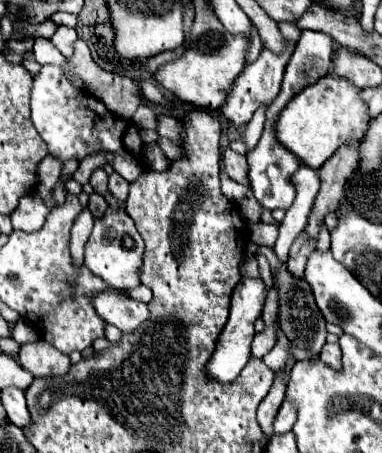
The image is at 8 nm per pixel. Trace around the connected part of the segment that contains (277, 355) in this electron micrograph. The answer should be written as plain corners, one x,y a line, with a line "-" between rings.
279,319
276,320
276,346
262,358
264,362
266,362
266,366
268,368
272,368
274,372
278,372
280,368
284,368
284,364
286,364
286,360
288,360
288,346
290,346
290,342
286,340
285,334
282,332
280,328

